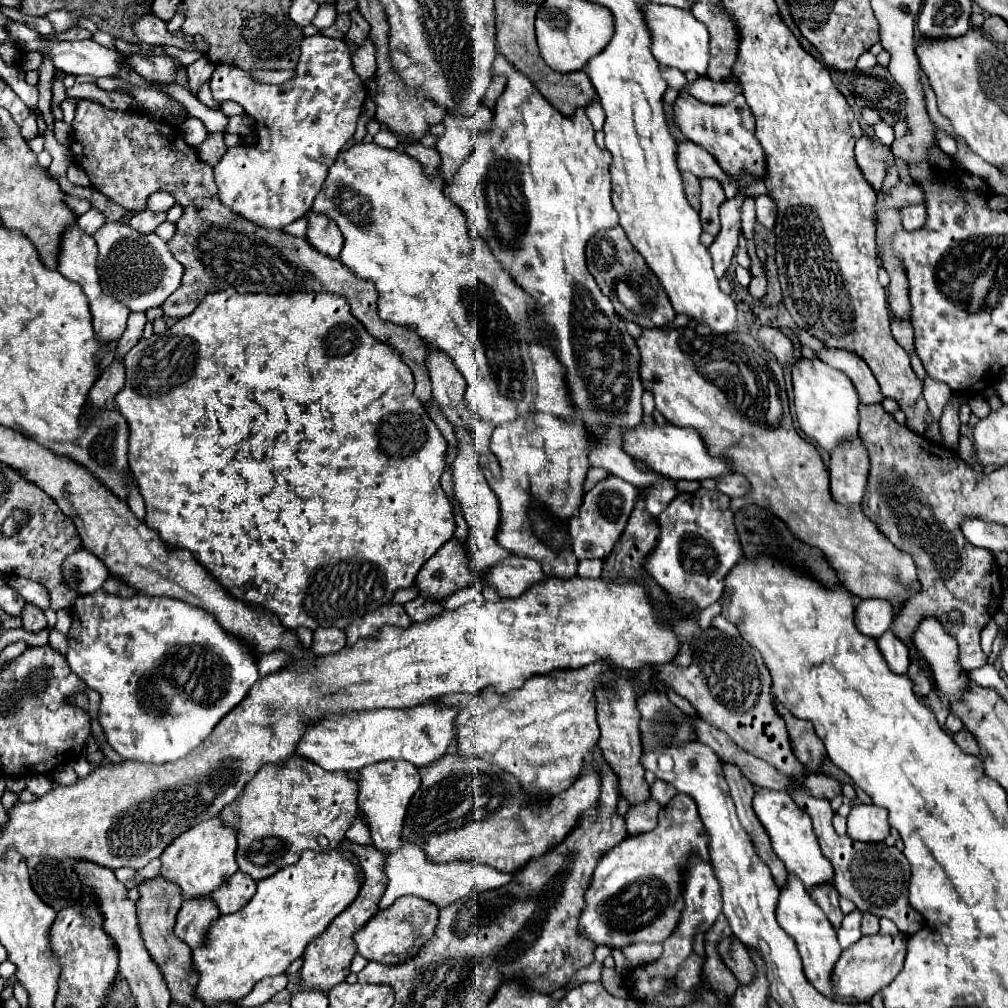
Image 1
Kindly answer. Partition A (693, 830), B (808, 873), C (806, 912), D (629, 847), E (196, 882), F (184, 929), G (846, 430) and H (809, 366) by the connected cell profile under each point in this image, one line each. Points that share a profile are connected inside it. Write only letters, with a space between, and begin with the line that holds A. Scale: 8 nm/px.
A D
B
C
E
F
G H

